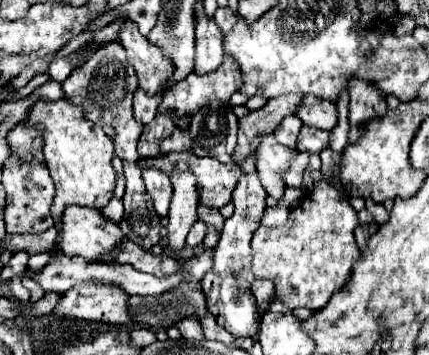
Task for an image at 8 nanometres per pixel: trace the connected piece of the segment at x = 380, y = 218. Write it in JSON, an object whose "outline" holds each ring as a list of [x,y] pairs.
{"outline":[[[371,199],[365,205],[367,205],[367,211],[373,215],[373,219],[375,219],[377,225],[381,225],[381,223],[385,223],[385,219],[389,219],[389,213],[387,213],[387,209],[383,205],[373,203]]]}

